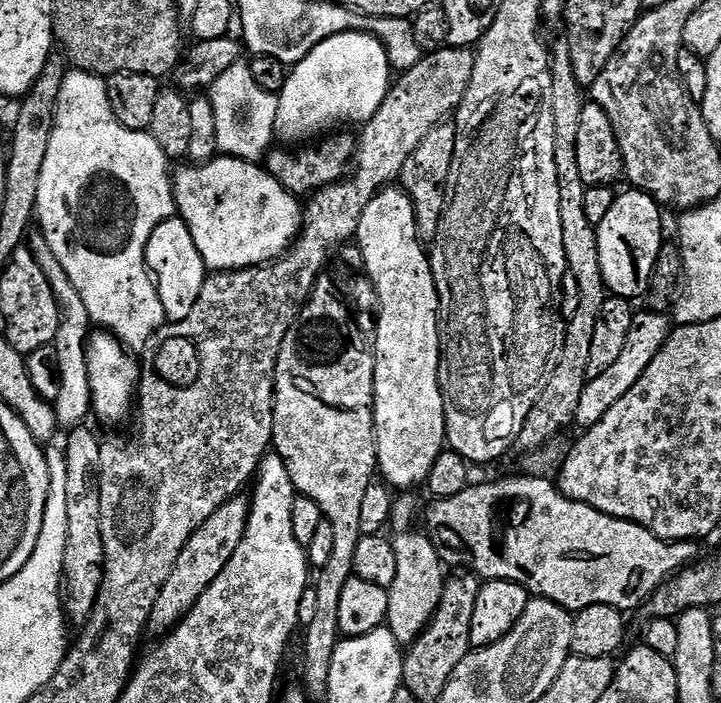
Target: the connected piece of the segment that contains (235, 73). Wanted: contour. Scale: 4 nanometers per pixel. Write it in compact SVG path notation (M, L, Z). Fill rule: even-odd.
M247 63L230 66L210 89L210 99L217 127L217 146L221 153L249 160L261 161L273 147L275 119L278 111L277 94L260 89Z

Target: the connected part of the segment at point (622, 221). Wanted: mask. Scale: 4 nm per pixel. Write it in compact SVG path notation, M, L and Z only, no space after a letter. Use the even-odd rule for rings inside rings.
M627 190L615 197L610 212L599 217L598 262L602 266L605 289L611 295L635 301L635 296L652 287L653 272L659 260L660 248L666 243L664 224L660 221L661 205L648 192Z

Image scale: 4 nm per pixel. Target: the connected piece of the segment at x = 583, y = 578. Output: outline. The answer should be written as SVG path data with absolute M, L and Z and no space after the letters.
M523 474L524 476L516 476L513 480L500 480L497 484L487 482L484 484L474 484L466 490L462 490L462 494L454 494L454 498L442 498L441 500L433 499L432 505L428 508L428 528L426 527L427 536L432 539L434 550L438 550L441 560L452 570L467 570L471 575L479 576L481 581L489 580L509 580L515 584L521 584L529 594L541 600L552 600L555 604L568 609L569 612L575 614L581 612L586 606L598 606L605 604L606 606L614 606L619 608L621 612L631 613L631 608L647 605L648 601L658 591L664 587L677 572L689 567L697 559L696 547L692 542L669 542L658 538L650 530L646 530L641 524L635 524L629 520L619 520L613 516L602 514L598 510L594 510L590 506L586 506L577 500L566 498L560 493L559 487L555 483L552 484L540 474Z

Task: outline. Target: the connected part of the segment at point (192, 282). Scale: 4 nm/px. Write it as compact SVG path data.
M163 220L157 226L154 234L150 234L150 242L144 251L144 263L148 266L162 302L165 321L168 324L182 322L189 316L190 310L194 310L194 302L198 302L198 294L202 294L206 279L202 254L198 254L198 246L194 246L194 238L190 238L190 230L184 220Z

